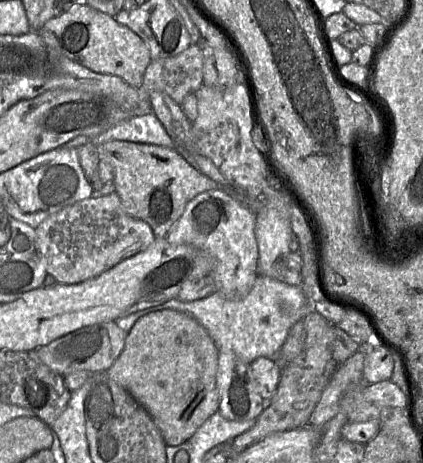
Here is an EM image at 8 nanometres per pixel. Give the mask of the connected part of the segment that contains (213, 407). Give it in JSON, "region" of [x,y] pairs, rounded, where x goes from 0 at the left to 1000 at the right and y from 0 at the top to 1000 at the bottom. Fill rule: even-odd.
{"region":[[[390,667],[350,678],[319,698],[303,717],[284,767],[253,806],[357,896],[390,959],[416,963],[447,948],[492,901],[515,888],[515,771],[508,739],[463,689],[435,674]]]}

